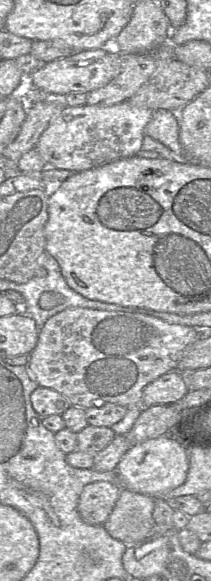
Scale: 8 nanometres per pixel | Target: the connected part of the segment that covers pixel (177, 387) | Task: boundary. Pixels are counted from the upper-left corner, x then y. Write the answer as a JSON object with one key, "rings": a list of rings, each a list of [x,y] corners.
{"rings":[[[177,370],[170,371],[143,389],[139,406],[148,408],[153,405],[173,404],[181,400],[188,392],[184,374]]]}

